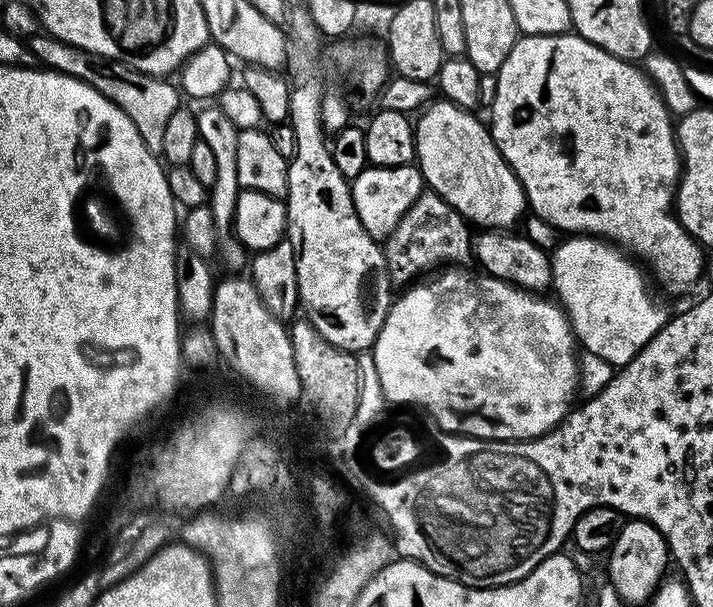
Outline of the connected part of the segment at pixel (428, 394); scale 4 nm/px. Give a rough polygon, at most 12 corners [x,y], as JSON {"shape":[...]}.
{"shape":[[444,270],[388,309],[385,401],[548,432],[578,392],[559,303]]}

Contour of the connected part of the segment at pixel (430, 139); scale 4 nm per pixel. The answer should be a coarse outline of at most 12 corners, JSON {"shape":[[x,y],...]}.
{"shape":[[469,109],[414,124],[425,185],[481,229],[508,230],[524,187]]}

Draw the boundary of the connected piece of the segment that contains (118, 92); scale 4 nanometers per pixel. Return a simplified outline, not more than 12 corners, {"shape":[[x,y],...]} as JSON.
{"shape":[[47,34],[27,45],[45,69],[114,102],[151,152],[182,104],[171,79]]}

